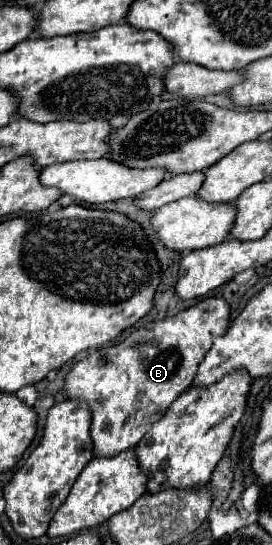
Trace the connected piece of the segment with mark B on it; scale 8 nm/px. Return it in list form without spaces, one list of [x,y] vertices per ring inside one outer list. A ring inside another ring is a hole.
[[[207,296],[175,316],[145,324],[143,328],[133,330],[123,342],[95,350],[85,360],[75,362],[65,380],[65,394],[67,398],[85,400],[93,414],[91,438],[95,446],[95,456],[117,456],[119,452],[135,446],[145,436],[147,428],[167,412],[171,402],[191,386],[199,362],[213,346],[213,340],[229,330],[229,324],[231,308],[227,300],[223,300],[221,296]]]

